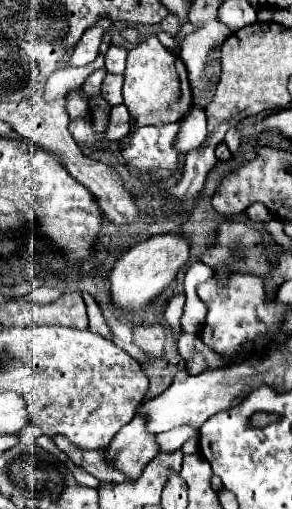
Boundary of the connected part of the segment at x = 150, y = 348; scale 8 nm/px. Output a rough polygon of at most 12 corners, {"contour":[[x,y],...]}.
{"contour":[[159,324],[137,326],[133,342],[161,358],[165,332]]}

